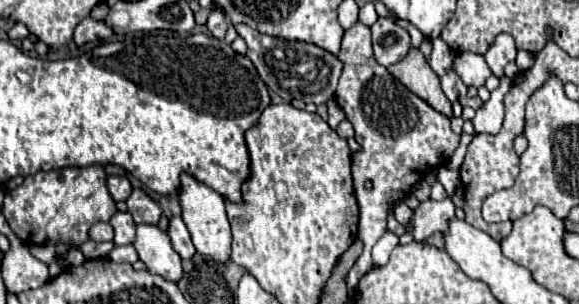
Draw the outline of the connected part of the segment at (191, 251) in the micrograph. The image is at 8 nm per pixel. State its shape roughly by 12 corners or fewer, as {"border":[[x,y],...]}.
{"border":[[171,217],[169,237],[183,259],[193,259],[195,247],[181,217]]}

